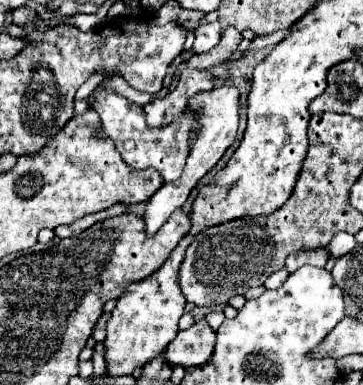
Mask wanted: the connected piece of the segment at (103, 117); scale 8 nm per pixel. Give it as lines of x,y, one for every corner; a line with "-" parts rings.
98,90
94,94
94,110
100,114
100,138
110,138
128,166
140,170
154,168
166,182
176,182
182,176
192,148
192,136
200,130
198,114
194,110
184,110
178,122
172,122
164,128
150,128
146,124
144,110
114,90

